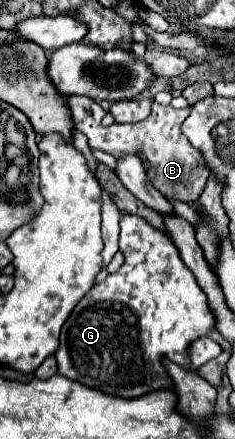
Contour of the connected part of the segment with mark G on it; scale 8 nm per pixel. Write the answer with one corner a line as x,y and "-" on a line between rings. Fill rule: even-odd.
128,212
120,214
120,252
126,260
116,274
106,276
104,284
96,284
76,304
70,318
62,326
60,346
54,356
58,362
58,374
106,394
136,398
146,392
172,386
160,358
166,356
180,366
188,366
186,348
192,340
204,336
214,326
214,316
208,310
206,294
196,284
192,272
184,266
172,240
164,232
158,232
154,226
146,224
140,216
130,216

